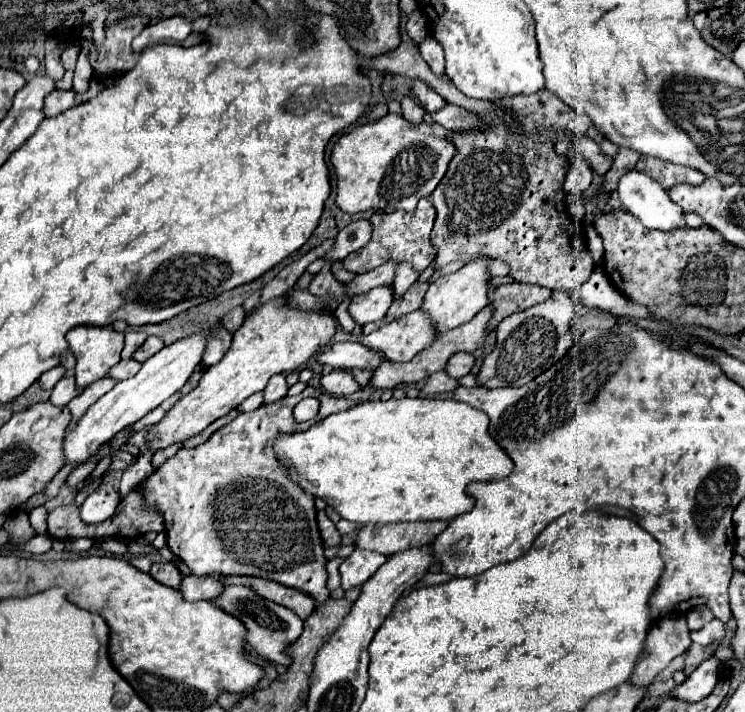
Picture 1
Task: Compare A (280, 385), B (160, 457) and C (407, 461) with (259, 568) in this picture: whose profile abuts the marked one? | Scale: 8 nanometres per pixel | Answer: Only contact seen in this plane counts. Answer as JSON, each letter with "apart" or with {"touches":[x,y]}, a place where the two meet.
{"A":{"touches":[276,401]},"B":{"touches":[168,459]},"C":{"touches":[283,465]}}

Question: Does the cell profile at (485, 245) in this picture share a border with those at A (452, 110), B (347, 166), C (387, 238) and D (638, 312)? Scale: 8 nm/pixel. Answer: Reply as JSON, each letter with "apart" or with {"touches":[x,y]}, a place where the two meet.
{"A":{"touches":[470,129]},"B":{"touches":[448,165]},"C":{"touches":[432,228]},"D":{"touches":[587,278]}}

